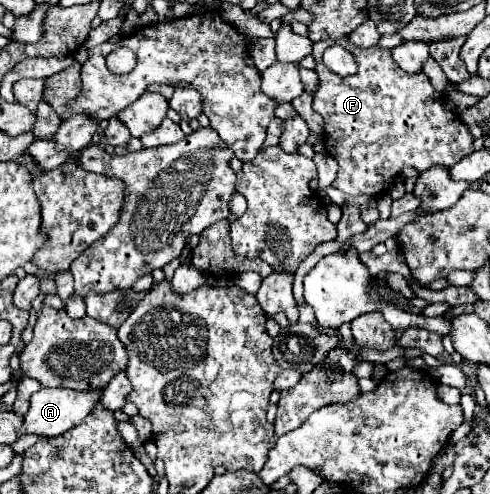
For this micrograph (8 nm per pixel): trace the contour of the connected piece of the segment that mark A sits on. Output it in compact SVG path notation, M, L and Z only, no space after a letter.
M64 387L56 389L40 389L30 397L30 409L24 415L24 423L20 427L22 435L34 433L34 435L46 435L46 437L56 437L72 429L72 425L78 425L94 407L96 401L100 401L102 391L72 391Z

